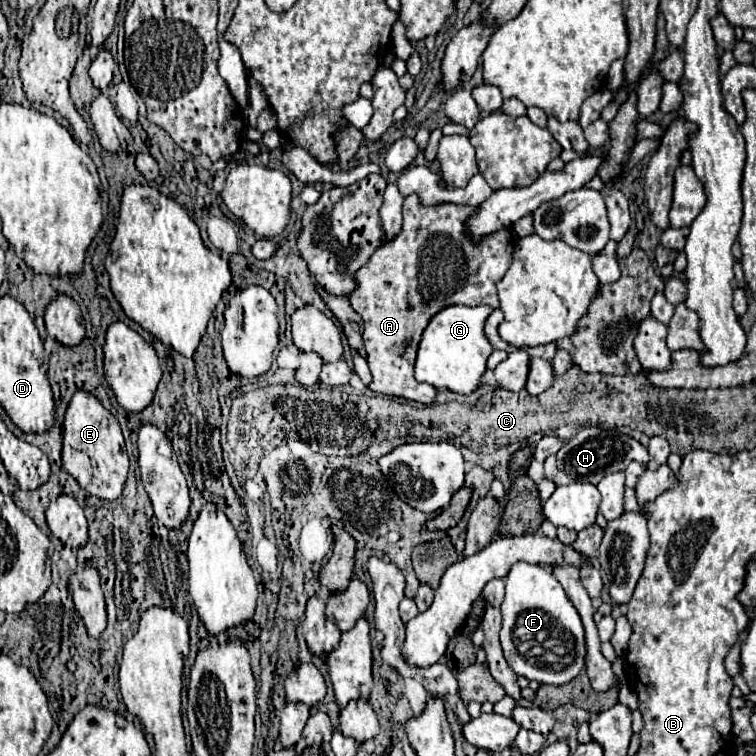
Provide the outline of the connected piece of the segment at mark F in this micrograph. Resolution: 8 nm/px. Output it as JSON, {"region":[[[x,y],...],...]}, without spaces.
{"region":[[[516,562],[506,576],[506,598],[502,602],[500,642],[510,668],[540,684],[566,684],[584,666],[584,628],[564,588],[544,566]]]}

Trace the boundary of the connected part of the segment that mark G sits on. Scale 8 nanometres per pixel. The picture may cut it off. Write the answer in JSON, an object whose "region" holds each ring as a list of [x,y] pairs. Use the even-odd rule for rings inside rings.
{"region":[[[454,304],[452,308],[444,308],[436,316],[432,316],[418,346],[414,378],[418,382],[432,384],[434,388],[448,388],[460,394],[474,392],[486,370],[486,360],[492,354],[492,346],[484,336],[484,322],[490,312],[492,308],[488,308],[486,304]]]}

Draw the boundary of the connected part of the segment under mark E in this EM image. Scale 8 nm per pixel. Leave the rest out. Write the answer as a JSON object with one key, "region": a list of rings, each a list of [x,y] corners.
{"region":[[[78,390],[66,410],[62,466],[92,496],[116,500],[122,494],[128,476],[128,454],[118,420],[100,404],[98,398]]]}

